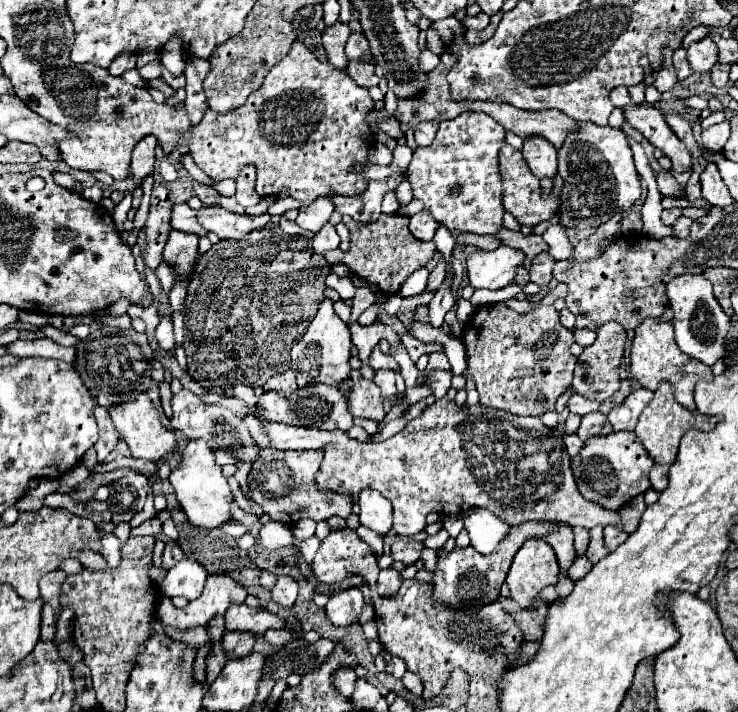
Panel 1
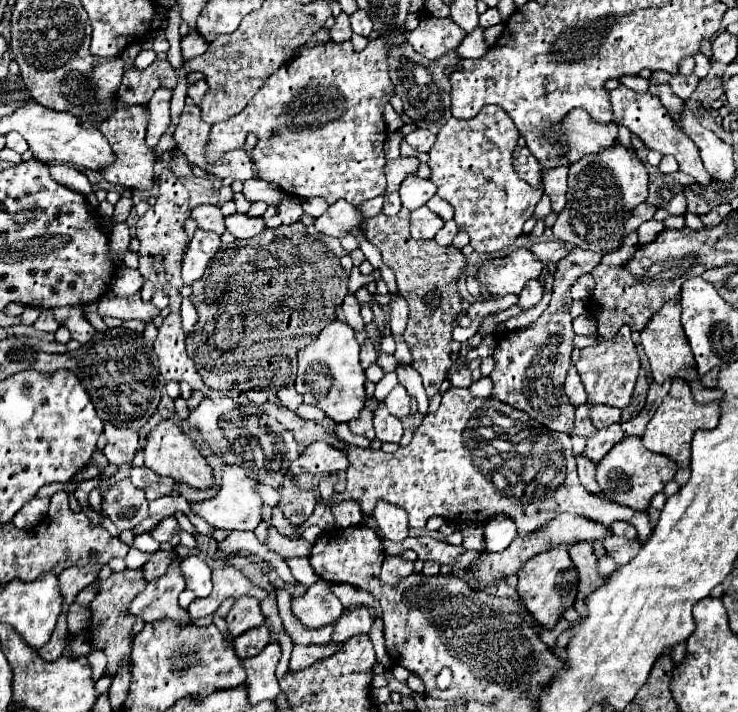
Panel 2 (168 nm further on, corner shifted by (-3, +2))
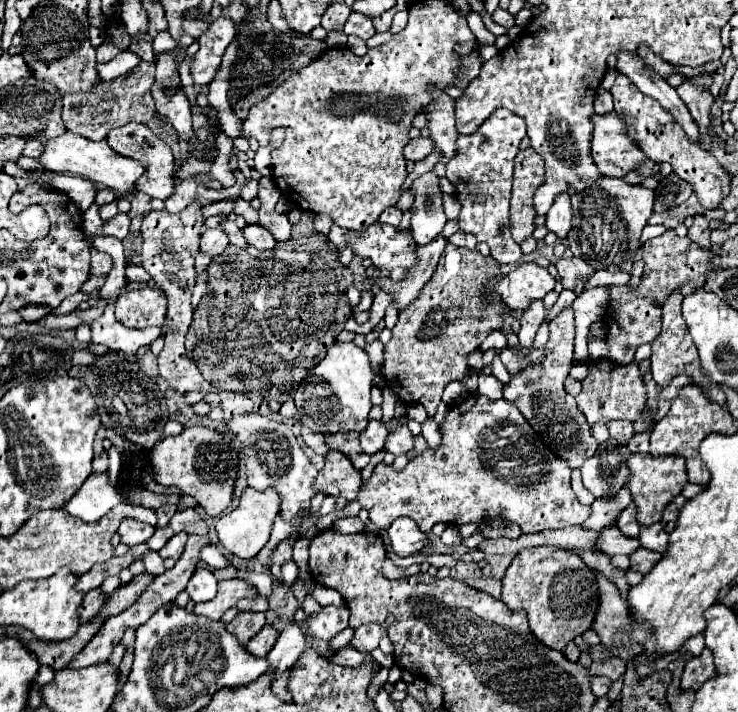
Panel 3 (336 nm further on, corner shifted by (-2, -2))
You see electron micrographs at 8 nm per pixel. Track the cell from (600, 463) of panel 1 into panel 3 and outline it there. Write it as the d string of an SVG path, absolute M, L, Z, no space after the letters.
M632 453L630 459L626 461L630 475L626 481L626 487L632 493L632 503L636 505L638 521L642 525L650 525L654 521L660 521L662 509L666 503L670 503L684 487L686 483L686 465L682 457L666 455L666 457L654 457L654 455L642 455L642 453Z

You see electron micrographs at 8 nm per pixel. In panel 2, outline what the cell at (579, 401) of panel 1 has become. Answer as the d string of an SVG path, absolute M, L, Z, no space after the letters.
M595 405L589 411L591 411L591 421L595 423L597 429L605 429L605 425L621 423L621 409L607 407L607 405Z

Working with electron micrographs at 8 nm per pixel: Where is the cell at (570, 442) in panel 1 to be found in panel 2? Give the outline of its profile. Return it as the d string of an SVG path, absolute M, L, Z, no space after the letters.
M579 455L579 457L577 457L577 471L579 471L581 483L585 485L585 489L587 489L589 493L593 491L595 495L605 497L603 489L599 489L599 483L595 481L595 463L591 463L589 459L585 459L583 455Z

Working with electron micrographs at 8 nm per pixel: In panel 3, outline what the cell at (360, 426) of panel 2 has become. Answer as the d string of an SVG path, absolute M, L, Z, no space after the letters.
M368 421L366 429L360 433L360 447L364 453L376 453L384 447L384 439L386 439L388 429L384 427L382 421Z

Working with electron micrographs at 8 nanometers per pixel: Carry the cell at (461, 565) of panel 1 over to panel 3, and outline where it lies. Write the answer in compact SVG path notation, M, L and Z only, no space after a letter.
M614 525L612 527L604 527L598 531L598 541L596 541L596 549L600 553L606 555L630 555L634 549L640 547L638 539L630 539L624 537Z

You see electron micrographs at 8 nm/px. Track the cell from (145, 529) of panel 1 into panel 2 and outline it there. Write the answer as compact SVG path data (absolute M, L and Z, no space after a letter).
M167 517L165 521L161 521L153 531L151 537L157 539L159 543L171 543L173 547L179 545L179 523L175 517Z

